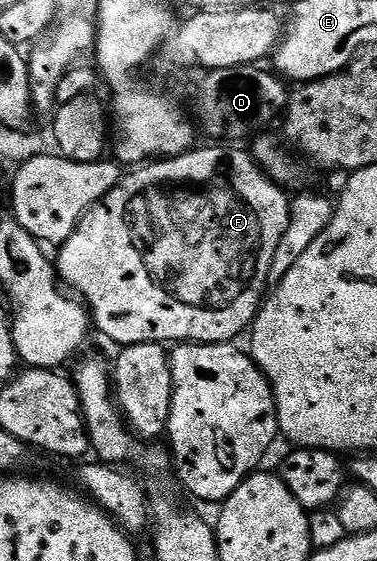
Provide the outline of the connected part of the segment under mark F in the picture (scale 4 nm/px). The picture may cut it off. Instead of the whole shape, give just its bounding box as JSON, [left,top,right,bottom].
[56,146,291,346]

